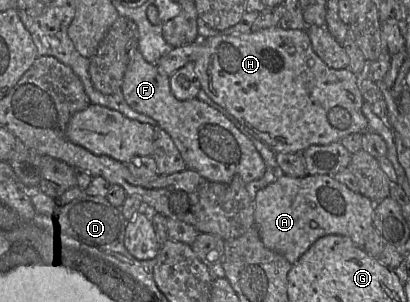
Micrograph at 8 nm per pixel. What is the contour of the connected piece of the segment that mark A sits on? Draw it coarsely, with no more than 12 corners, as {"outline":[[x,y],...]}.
{"outline":[[327,175],[257,192],[264,246],[292,265],[316,240],[363,248],[375,204]]}

